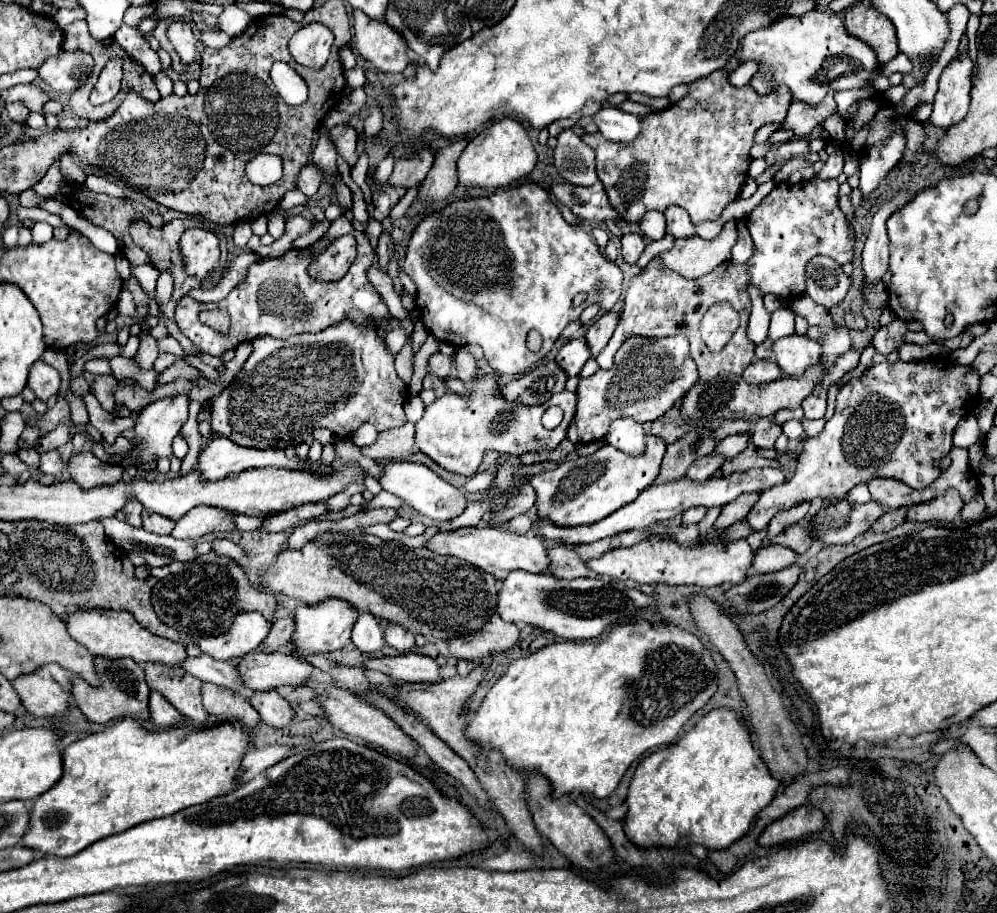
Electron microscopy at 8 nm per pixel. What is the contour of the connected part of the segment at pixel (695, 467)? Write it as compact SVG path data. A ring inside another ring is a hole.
M704 456L704 458L696 460L696 462L690 466L690 470L686 472L686 478L688 478L688 480L698 480L698 482L708 480L720 466L722 466L722 460L720 460L720 458Z

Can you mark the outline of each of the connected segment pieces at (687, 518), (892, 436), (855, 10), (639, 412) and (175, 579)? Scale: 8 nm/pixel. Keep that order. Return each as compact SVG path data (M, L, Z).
M700 506L688 508L688 510L682 514L682 524L684 524L684 526L686 526L686 524L698 524L704 516L706 516L706 508L700 508Z
M948 356L928 358L918 362L882 362L870 366L860 378L852 378L846 386L840 388L836 398L836 412L826 422L824 430L816 438L806 438L804 448L798 456L796 474L768 492L762 492L758 502L746 516L752 532L760 532L768 522L782 510L798 506L802 502L812 502L814 498L836 498L842 500L846 494L858 486L868 484L874 478L892 478L908 484L914 490L926 488L940 476L940 470L932 466L934 460L940 460L952 448L952 432L958 422L974 414L980 404L980 374L972 366L960 366L948 360Z
M854 2L846 10L844 26L854 38L864 40L876 52L878 64L884 66L898 54L892 22L884 18L884 14L876 12L876 8L872 8L868 2Z
M630 336L618 348L610 370L598 370L594 376L580 380L576 390L578 406L568 428L568 440L574 444L602 440L616 418L632 416L638 422L654 422L674 408L674 404L682 400L688 388L692 388L698 380L698 368L688 352L688 340L684 336Z
M210 550L200 560L192 560L192 564L172 564L170 576L156 586L156 594L152 590L152 606L166 626L190 638L206 638L228 632L234 618L250 610L258 610L272 622L278 602L272 592L258 590L236 560Z

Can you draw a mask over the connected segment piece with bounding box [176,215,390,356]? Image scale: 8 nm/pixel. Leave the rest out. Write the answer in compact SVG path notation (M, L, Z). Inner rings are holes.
M342 215L330 224L328 232L318 244L330 244L332 240L346 234L353 235L358 242L358 258L340 282L316 282L308 274L312 256L316 256L316 246L302 250L292 248L280 258L266 258L260 264L252 264L246 280L240 282L224 300L214 304L214 308L224 308L230 312L232 326L228 336L220 336L212 328L202 326L202 322L198 320L198 312L210 308L210 304L202 304L188 294L176 306L176 322L180 332L188 336L194 342L194 346L198 346L202 352L222 356L226 348L236 348L240 342L254 340L256 336L270 334L274 338L284 340L302 332L322 332L324 328L338 324L342 320L350 320L358 326L372 324L376 328L382 328L388 322L390 314L376 288L368 286L366 272L374 262L374 250L368 242L368 236L355 230L351 221Z

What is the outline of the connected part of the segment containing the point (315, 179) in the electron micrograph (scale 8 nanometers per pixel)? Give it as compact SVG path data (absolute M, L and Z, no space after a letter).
M312 164L304 166L296 178L296 188L300 192L304 192L308 198L314 196L320 188L320 172L316 172L316 168L312 168Z

